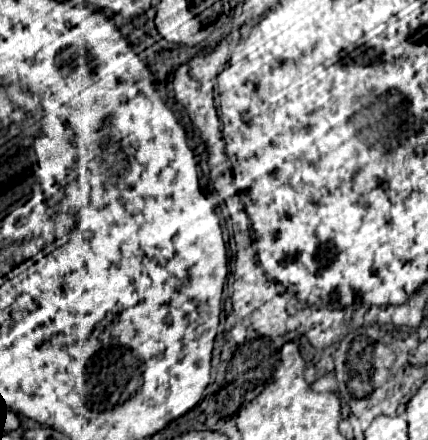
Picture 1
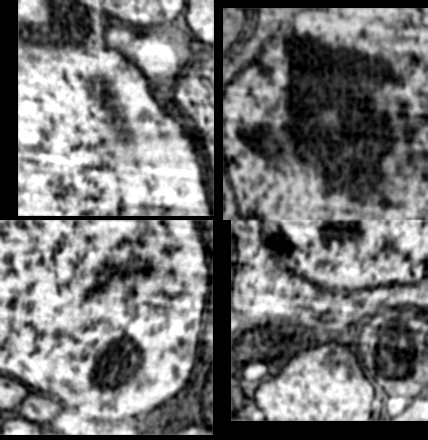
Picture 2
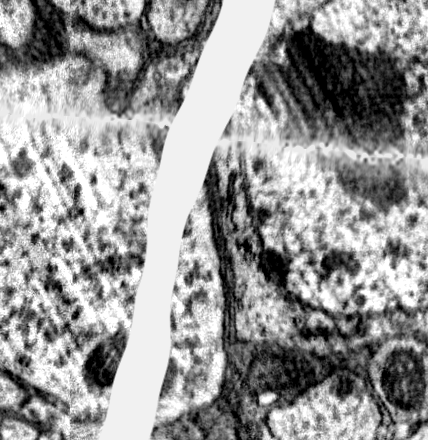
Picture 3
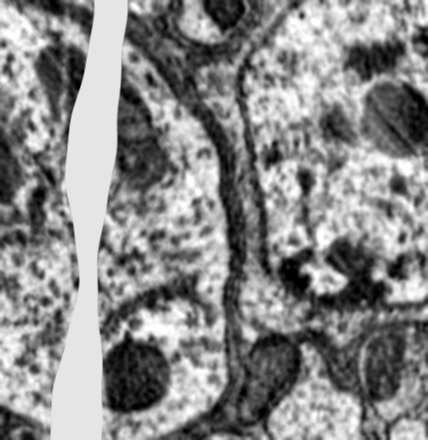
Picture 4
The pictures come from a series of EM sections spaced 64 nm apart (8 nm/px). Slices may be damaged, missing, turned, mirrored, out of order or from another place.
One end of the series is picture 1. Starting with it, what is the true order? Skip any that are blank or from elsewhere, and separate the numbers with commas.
1, 4, 2, 3

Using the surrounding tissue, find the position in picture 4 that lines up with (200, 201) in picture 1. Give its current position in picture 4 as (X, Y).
(221, 201)

